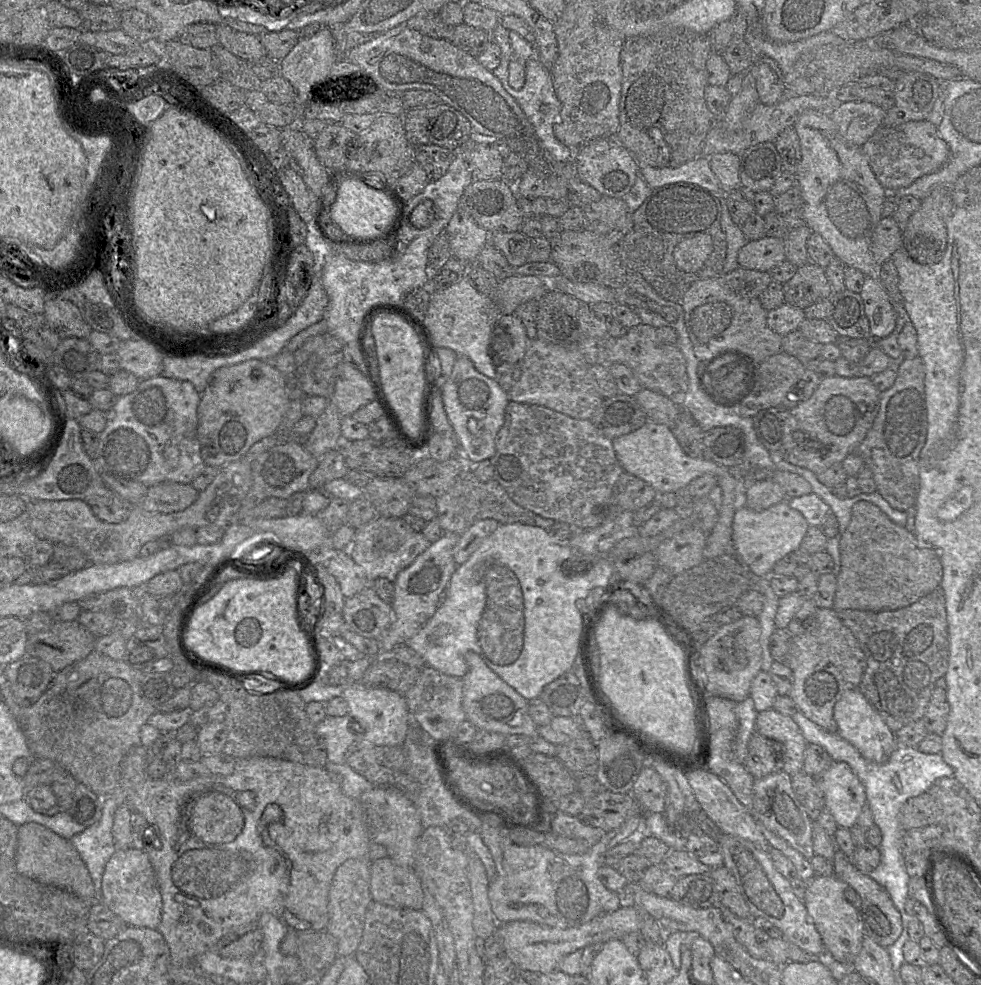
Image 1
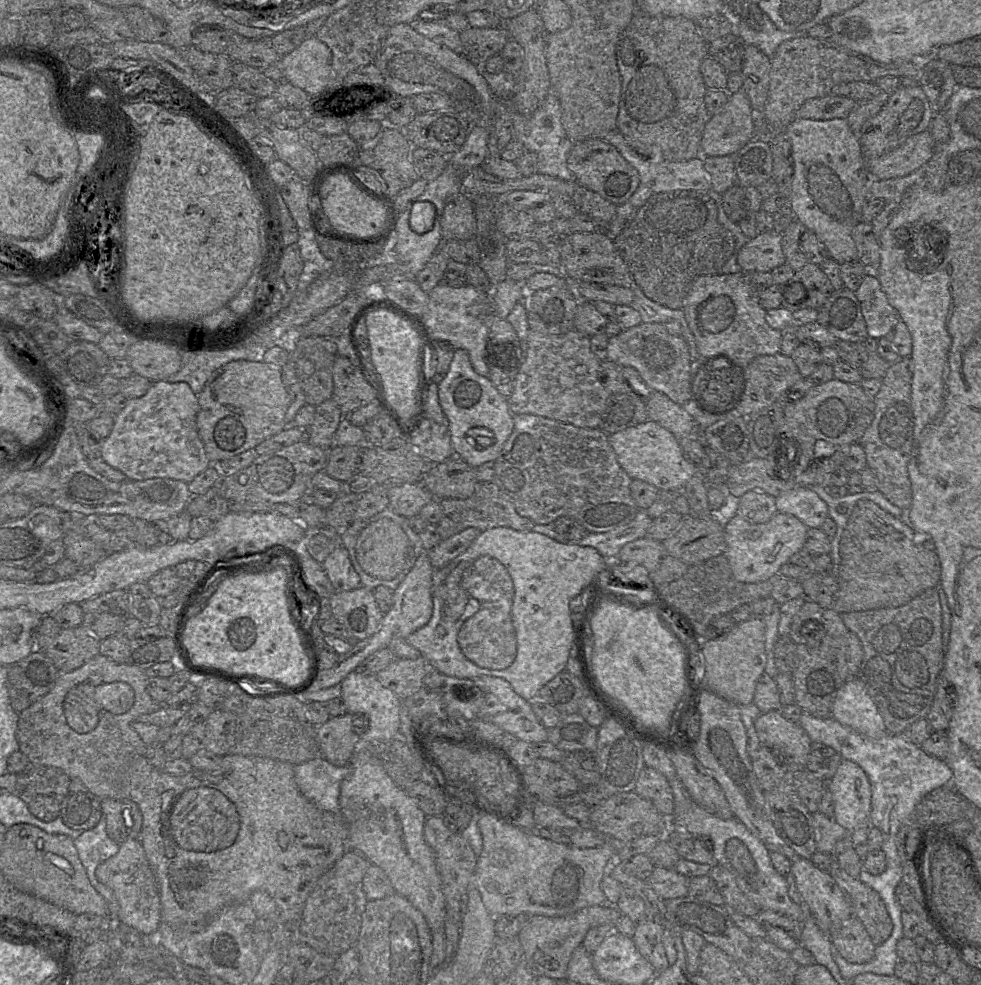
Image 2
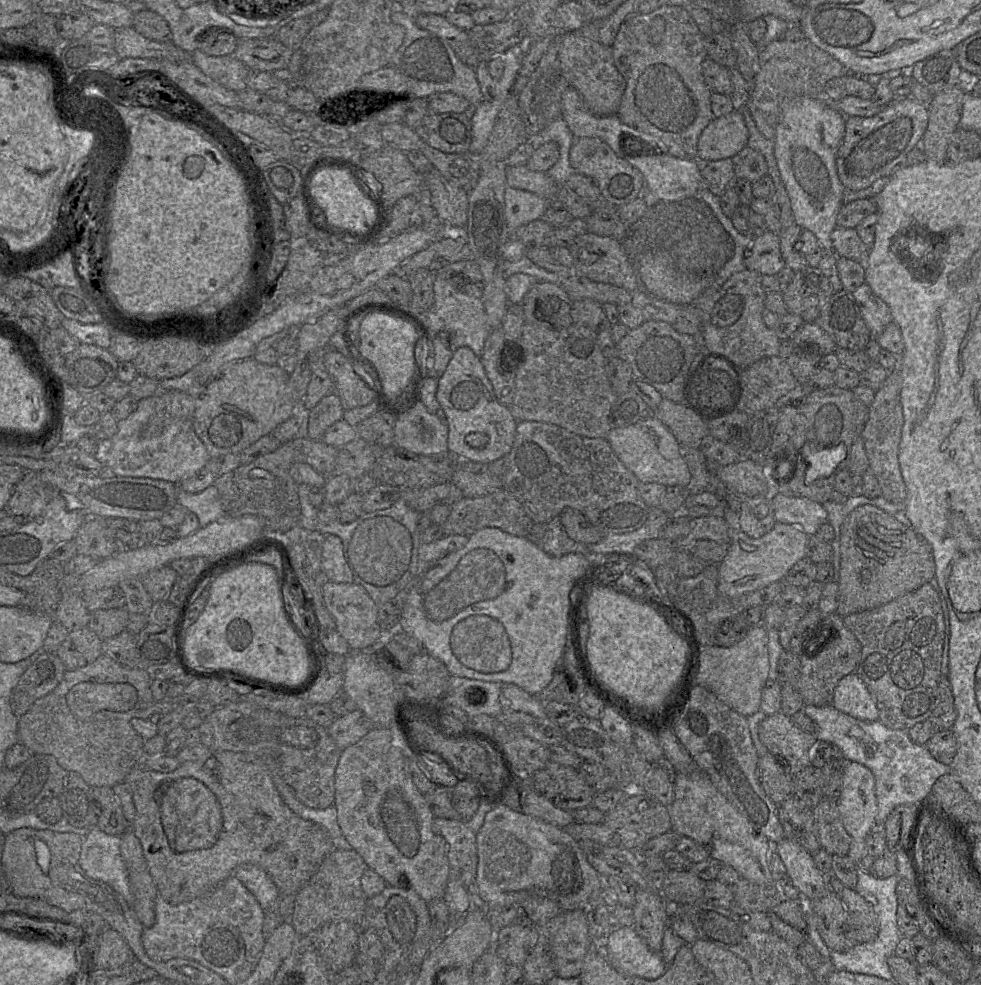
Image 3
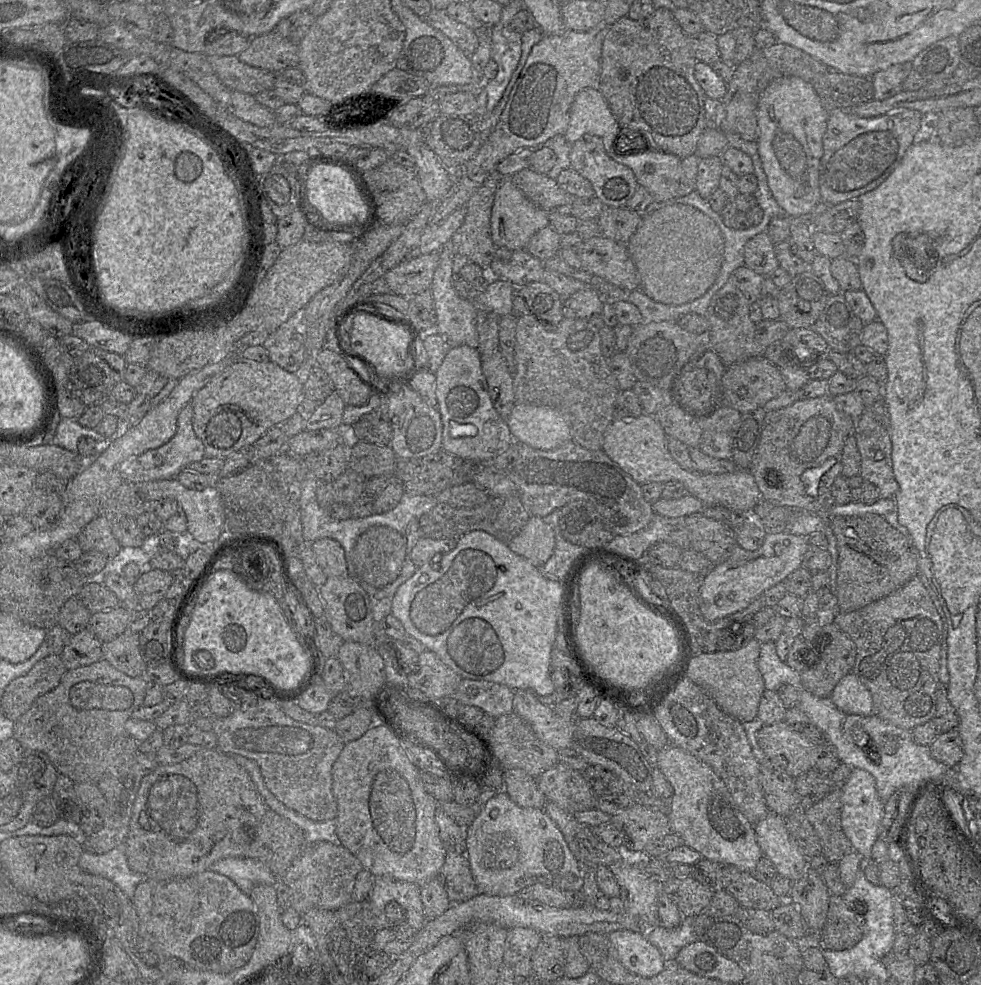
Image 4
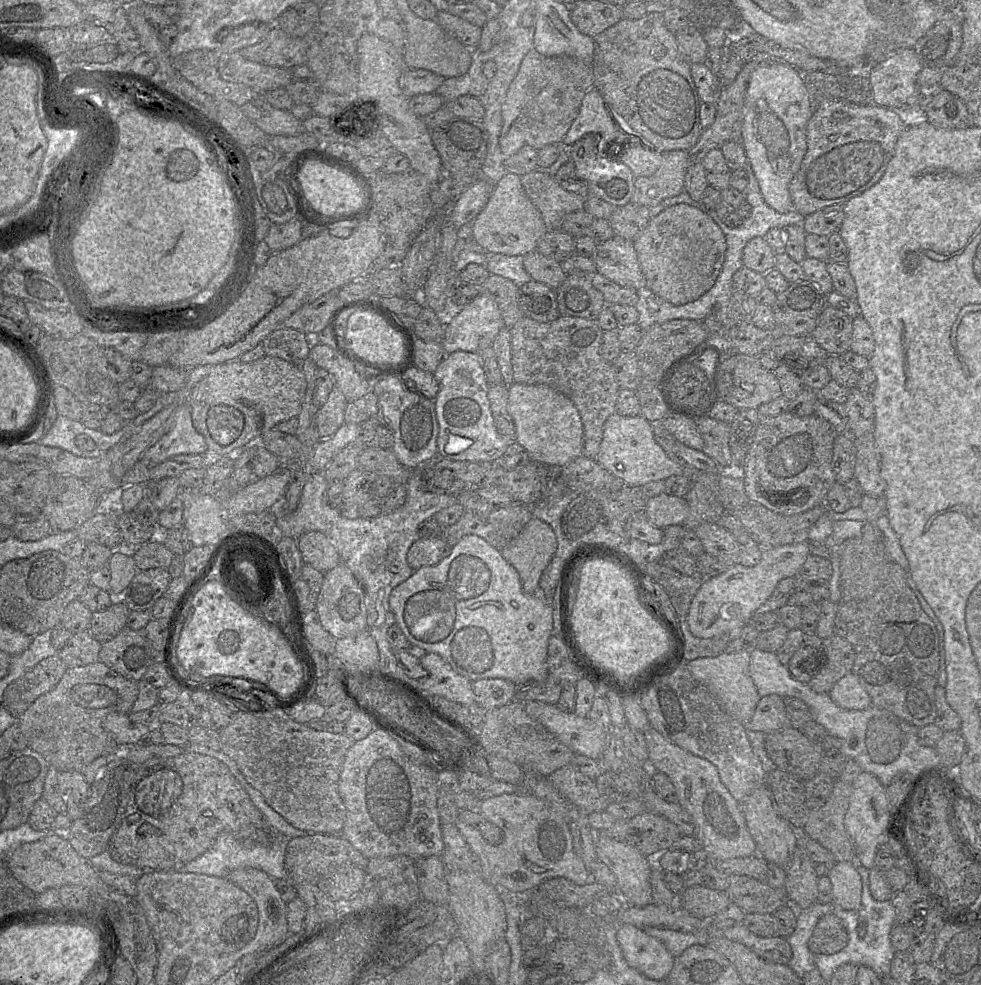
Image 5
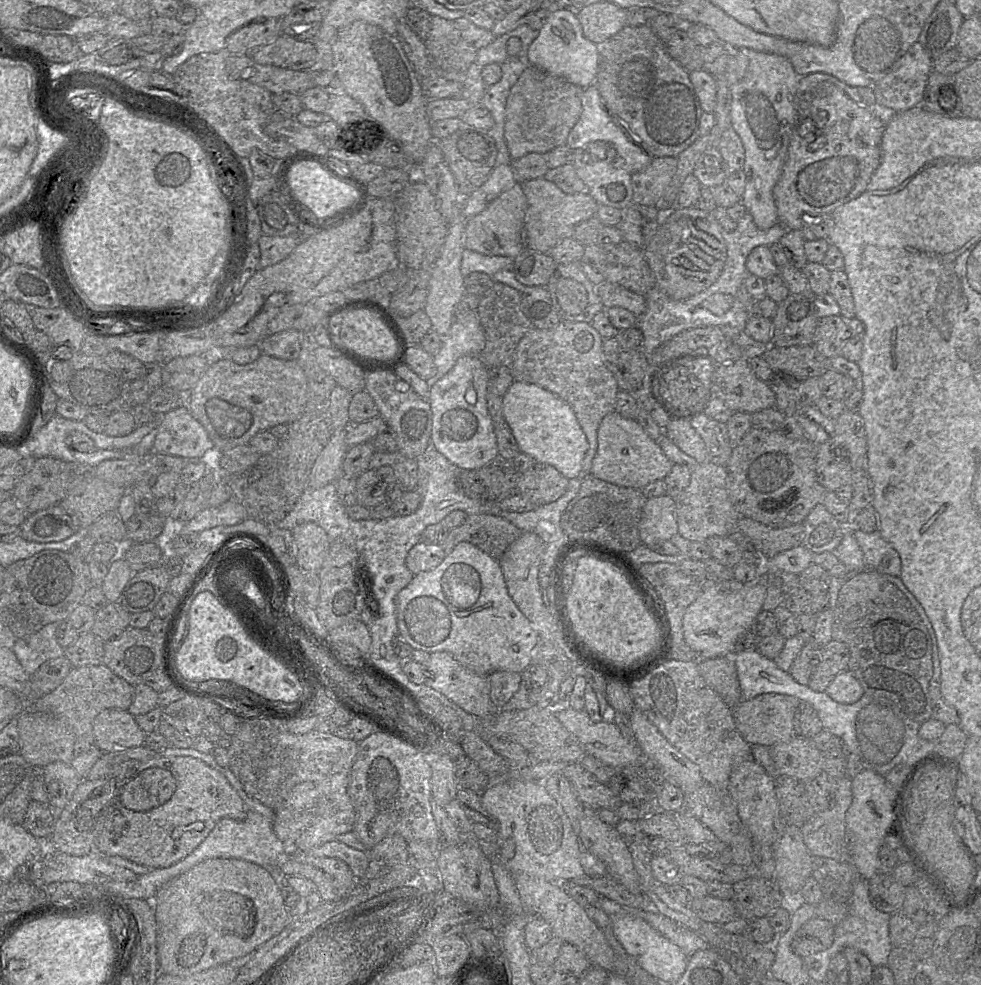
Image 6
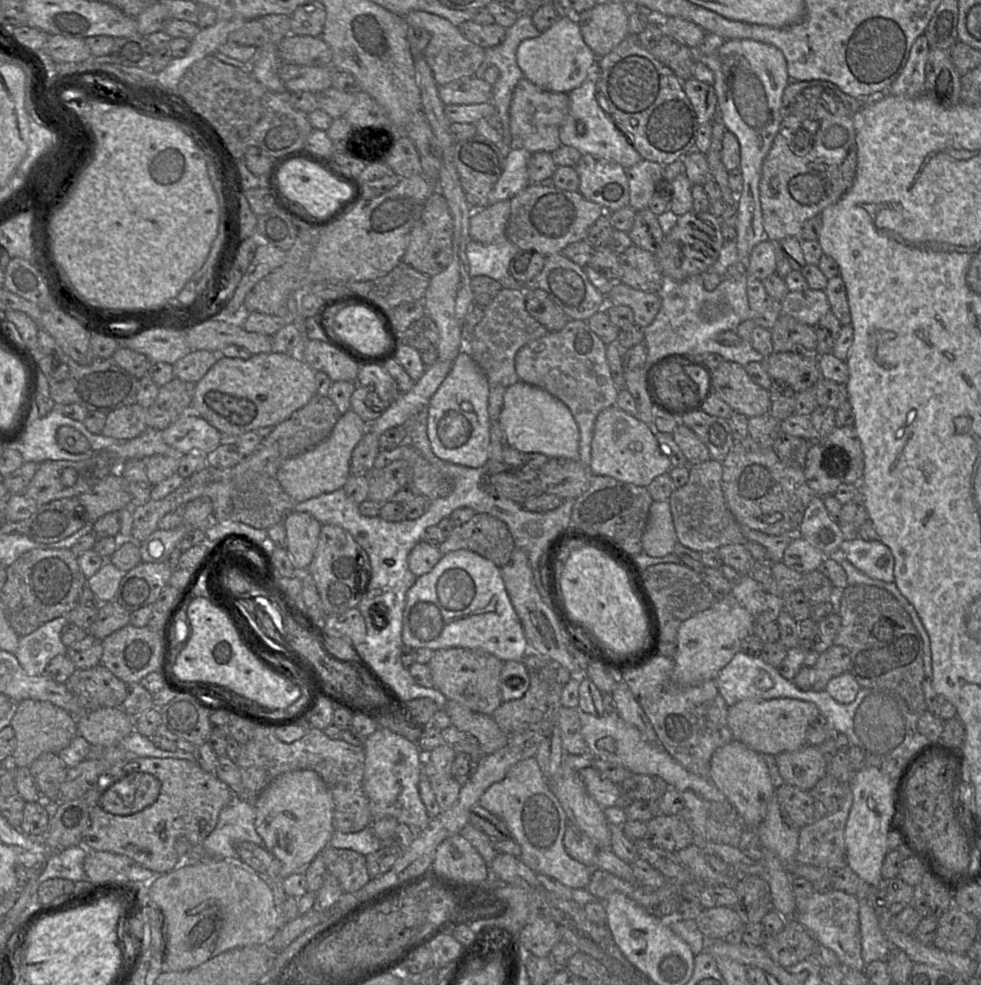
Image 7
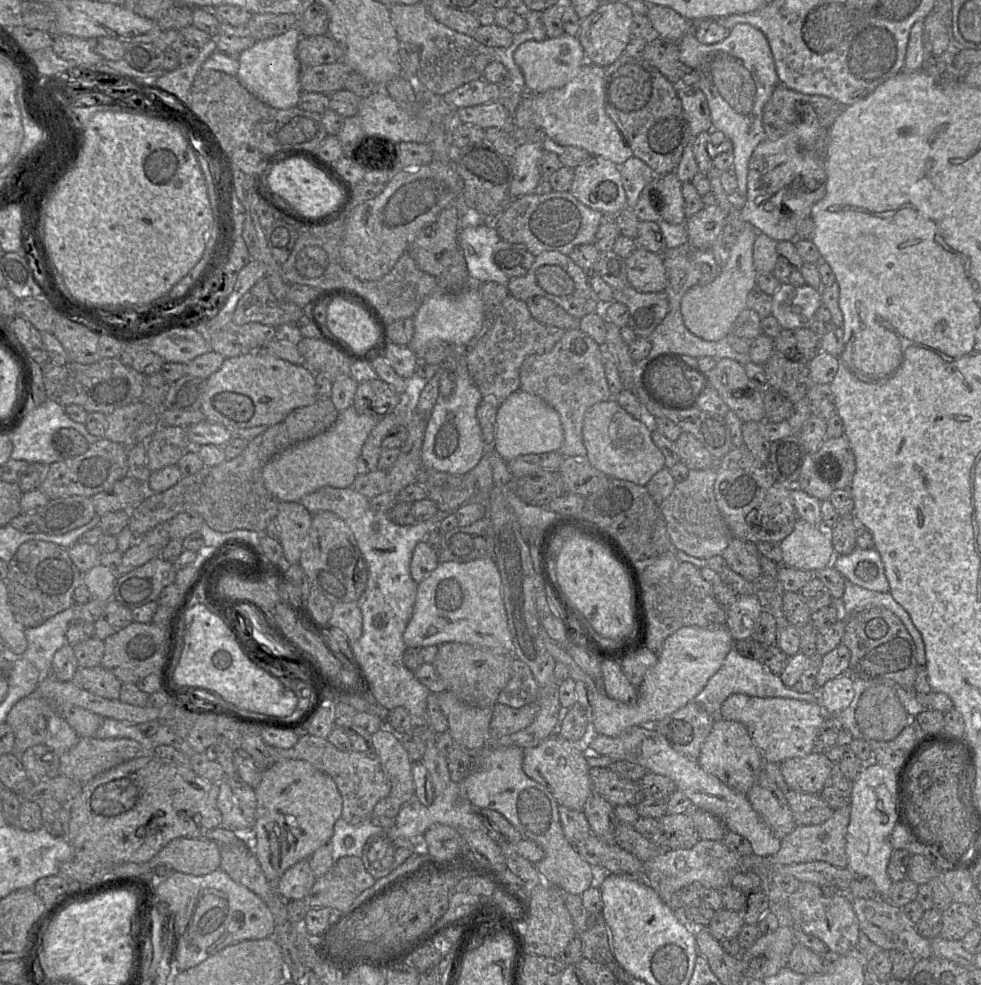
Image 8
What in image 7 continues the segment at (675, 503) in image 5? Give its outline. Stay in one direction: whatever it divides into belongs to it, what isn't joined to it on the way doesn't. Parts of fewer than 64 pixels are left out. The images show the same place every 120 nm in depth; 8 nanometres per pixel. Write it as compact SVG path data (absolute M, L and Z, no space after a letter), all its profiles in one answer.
M668 500L653 501L642 536L642 547L650 557L663 557L674 552L676 532Z

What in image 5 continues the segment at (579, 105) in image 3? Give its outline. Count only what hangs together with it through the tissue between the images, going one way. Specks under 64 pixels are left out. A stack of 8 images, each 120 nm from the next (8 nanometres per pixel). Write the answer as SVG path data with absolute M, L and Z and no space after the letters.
M595 88L588 90L584 95L579 113L564 136L562 144L569 148L588 136L597 136L601 140L604 138L606 141L604 152L606 150L607 156L612 159L614 159L613 152L627 150L627 147L615 150L615 142L617 140L623 141L626 136L611 116L601 93Z

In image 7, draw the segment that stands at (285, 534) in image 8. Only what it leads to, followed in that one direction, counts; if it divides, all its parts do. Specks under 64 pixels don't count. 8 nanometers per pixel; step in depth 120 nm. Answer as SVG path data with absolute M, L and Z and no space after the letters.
M298 511L289 512L282 524L294 567L298 572L305 572L313 559L322 524L310 513Z

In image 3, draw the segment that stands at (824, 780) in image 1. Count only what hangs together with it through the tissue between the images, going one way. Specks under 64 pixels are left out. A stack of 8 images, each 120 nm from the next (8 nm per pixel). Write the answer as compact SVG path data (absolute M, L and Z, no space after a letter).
M846 762L842 769L842 785L838 798L840 819L853 841L865 841L869 833L877 828L877 800L875 778L866 766L857 762Z

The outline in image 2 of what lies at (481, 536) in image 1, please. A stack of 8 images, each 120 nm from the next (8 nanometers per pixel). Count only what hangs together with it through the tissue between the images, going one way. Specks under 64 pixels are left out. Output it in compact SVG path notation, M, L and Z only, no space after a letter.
M470 527L447 539L441 540L430 551L426 551L433 568L439 569L451 562L468 549L480 533L480 530Z

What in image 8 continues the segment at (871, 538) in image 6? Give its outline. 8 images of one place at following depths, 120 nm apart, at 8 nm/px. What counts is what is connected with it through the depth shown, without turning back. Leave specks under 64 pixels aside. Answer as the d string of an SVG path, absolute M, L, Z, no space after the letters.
M855 547L847 555L835 555L831 565L853 584L867 590L885 593L889 582L879 552Z

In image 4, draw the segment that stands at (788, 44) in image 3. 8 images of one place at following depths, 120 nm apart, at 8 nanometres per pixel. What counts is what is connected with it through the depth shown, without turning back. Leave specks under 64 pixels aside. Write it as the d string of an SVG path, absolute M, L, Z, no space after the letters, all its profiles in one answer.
M784 43L757 49L748 59L734 67L731 80L727 83L727 92L722 99L726 116L719 129L727 136L739 135L742 139L756 141L759 136L757 107L764 89L773 81L788 77L799 77L809 83L820 74L829 71L826 65L802 50Z

